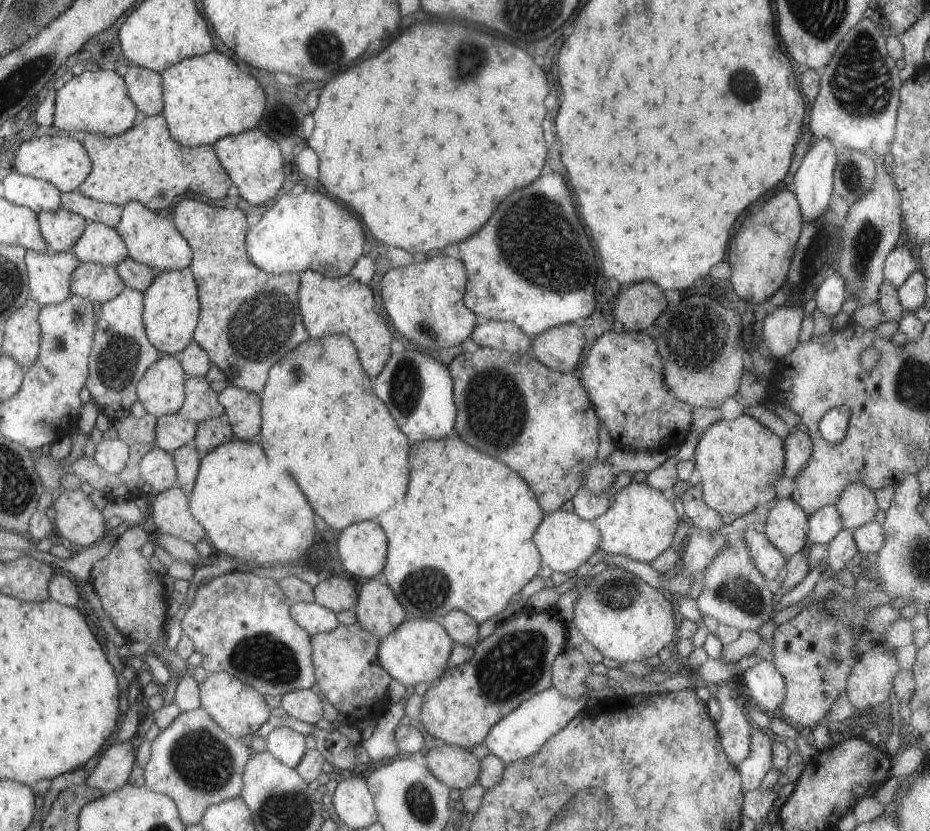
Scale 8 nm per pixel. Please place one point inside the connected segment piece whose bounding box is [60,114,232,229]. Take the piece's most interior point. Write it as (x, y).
(144, 164)

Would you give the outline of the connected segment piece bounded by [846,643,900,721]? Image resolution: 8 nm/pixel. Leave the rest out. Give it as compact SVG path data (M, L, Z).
M883 643L861 654L859 662L851 669L846 680L846 695L853 707L859 710L852 717L865 720L863 710L873 708L889 696L894 685L894 676L900 671L893 652Z

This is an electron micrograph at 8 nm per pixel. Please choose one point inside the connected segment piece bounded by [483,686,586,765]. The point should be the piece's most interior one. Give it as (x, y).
(519, 734)

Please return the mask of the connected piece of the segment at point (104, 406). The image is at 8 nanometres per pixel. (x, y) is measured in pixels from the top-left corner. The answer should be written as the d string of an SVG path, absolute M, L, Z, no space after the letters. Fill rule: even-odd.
M125 287L121 294L101 304L101 315L96 317L92 347L88 354L88 377L84 386L96 402L98 412L112 421L131 415L129 408L138 400L136 384L161 355L146 337L142 308L143 293Z

